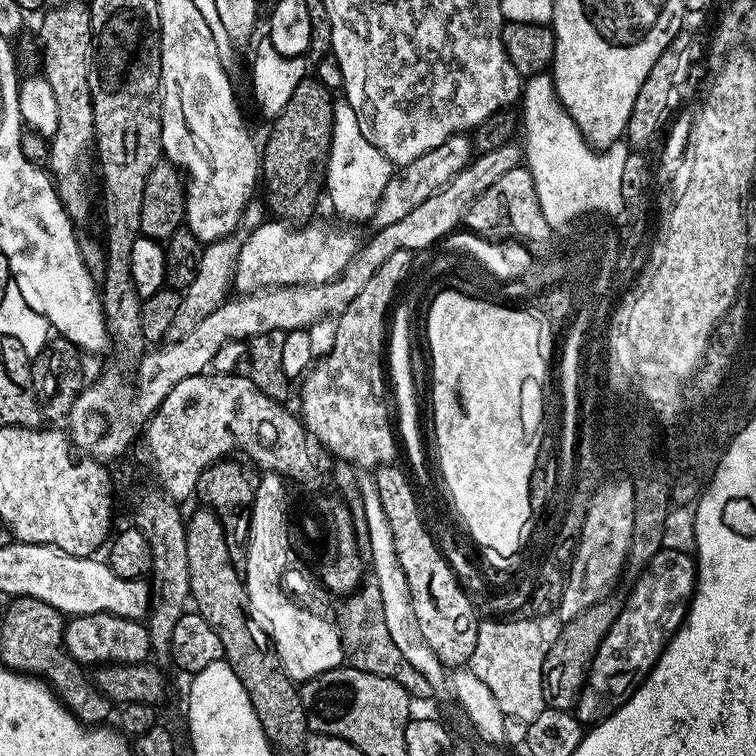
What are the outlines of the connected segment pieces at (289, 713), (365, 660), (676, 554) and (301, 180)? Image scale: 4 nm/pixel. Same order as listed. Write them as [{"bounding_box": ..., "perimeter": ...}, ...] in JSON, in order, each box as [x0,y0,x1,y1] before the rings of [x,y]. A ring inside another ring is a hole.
[{"bounding_box":[185,508,310,753],"perimeter":[[[201,508],[192,516],[189,515],[185,528],[187,530],[186,560],[189,597],[195,611],[218,634],[219,641],[222,642],[225,660],[238,676],[238,680],[242,682],[243,689],[250,694],[251,705],[254,706],[254,710],[258,714],[259,724],[262,726],[269,744],[279,751],[282,749],[286,752],[299,753],[310,735],[299,687],[286,674],[264,626],[251,614],[249,594],[241,573],[234,570],[233,563],[230,561],[229,547],[226,544],[225,532],[222,530],[221,523],[218,522],[217,516],[212,511]]]},{"bounding_box":[334,578,434,700],"perimeter":[[[373,578],[365,579],[354,593],[343,597],[341,604],[344,605],[341,606],[340,613],[334,616],[334,623],[340,630],[347,667],[366,670],[366,674],[382,674],[382,678],[394,678],[394,682],[398,682],[408,691],[409,697],[416,699],[417,696],[424,700],[428,695],[432,696],[434,691],[425,675],[406,662],[406,658],[390,638],[378,582]]]},{"bounding_box":[574,546,696,726],"perimeter":[[[665,546],[643,572],[635,577],[636,585],[620,604],[614,626],[602,638],[588,667],[588,676],[576,699],[574,715],[581,724],[595,726],[620,709],[663,654],[672,635],[680,629],[696,590],[696,561],[691,551]]]},{"bounding_box":[260,78,333,226],"perimeter":[[[305,78],[298,82],[285,109],[271,121],[272,133],[268,136],[268,145],[263,145],[260,171],[262,173],[262,192],[268,195],[266,208],[275,219],[293,226],[303,225],[313,219],[312,211],[316,208],[320,196],[322,200],[322,169],[326,164],[328,147],[332,145],[332,110],[333,93],[324,88],[317,78]]]}]

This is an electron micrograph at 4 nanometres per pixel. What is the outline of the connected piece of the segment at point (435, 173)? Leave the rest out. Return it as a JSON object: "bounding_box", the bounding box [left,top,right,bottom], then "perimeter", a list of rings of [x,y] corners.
{"bounding_box":[372,134,473,229],"perimeter":[[[465,134],[452,135],[446,142],[436,146],[434,150],[427,151],[413,162],[403,165],[391,176],[390,182],[386,184],[386,189],[379,196],[378,206],[372,215],[372,224],[375,229],[385,228],[394,225],[401,218],[406,218],[406,214],[420,206],[426,198],[430,198],[442,186],[448,184],[454,174],[460,173],[473,156],[471,139]]]}

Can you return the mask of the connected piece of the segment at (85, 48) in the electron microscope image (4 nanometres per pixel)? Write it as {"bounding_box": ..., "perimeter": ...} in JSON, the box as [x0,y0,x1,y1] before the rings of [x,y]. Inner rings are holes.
{"bounding_box":[40,3,94,222],"perimeter":[[[87,3],[50,8],[43,13],[44,21],[40,24],[40,48],[44,51],[42,74],[50,82],[50,90],[54,90],[54,99],[58,101],[58,130],[50,138],[47,167],[54,177],[56,193],[66,214],[72,221],[80,222],[92,212],[92,176],[94,180],[94,160],[90,155],[94,142],[94,114],[88,81],[92,13]]]}

